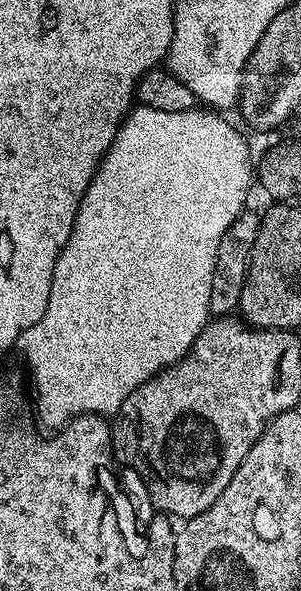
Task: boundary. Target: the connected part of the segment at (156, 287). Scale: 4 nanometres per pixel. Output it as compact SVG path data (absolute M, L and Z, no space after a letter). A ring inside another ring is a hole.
M138 105L131 108L130 114L119 125L116 139L102 157L98 173L80 203L72 235L56 259L56 267L52 271L52 291L48 295L44 319L40 319L36 327L23 329L16 346L17 352L22 352L30 368L30 381L34 384L34 397L38 400L38 417L50 428L47 430L57 431L71 419L83 415L117 414L124 399L133 395L145 381L185 357L192 343L196 343L200 331L211 320L210 296L216 251L220 247L220 239L224 239L224 231L228 231L228 227L232 227L235 219L247 208L250 180L253 182L256 177L255 166L250 166L249 143L222 117L225 116L221 112L206 107L195 107L188 111L156 111L147 105Z

